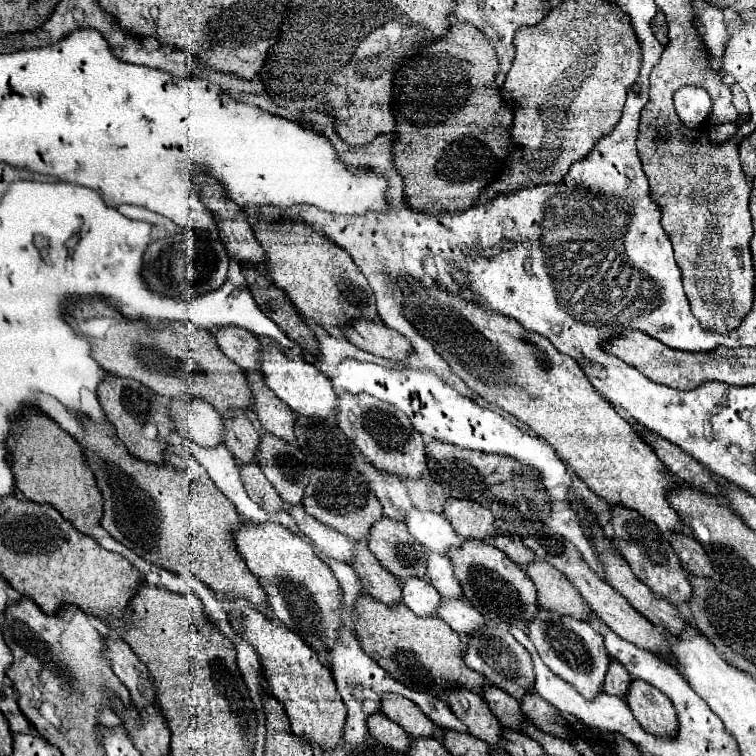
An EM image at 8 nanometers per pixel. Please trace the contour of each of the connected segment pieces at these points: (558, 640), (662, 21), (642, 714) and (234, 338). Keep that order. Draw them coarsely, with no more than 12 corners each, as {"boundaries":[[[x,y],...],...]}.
{"boundaries":[[[538,608],[526,634],[554,674],[594,698],[608,652],[590,622]],[[662,12],[652,20],[652,32],[662,46],[668,44],[668,22]],[[632,680],[624,696],[642,728],[676,734],[672,702],[652,684]],[[238,326],[214,332],[220,350],[244,372],[258,370],[260,344]]]}

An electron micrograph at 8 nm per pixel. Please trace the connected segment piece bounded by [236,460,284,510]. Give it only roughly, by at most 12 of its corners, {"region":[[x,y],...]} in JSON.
{"region":[[240,462],[244,488],[264,510],[282,510],[282,498],[254,462]]}

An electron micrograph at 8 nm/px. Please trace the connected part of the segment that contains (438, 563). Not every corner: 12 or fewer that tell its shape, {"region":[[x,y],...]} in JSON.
{"region":[[428,552],[428,582],[444,598],[462,598],[452,564],[444,554]]}

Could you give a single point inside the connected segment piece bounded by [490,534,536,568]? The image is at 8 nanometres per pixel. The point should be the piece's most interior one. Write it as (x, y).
(509, 545)

